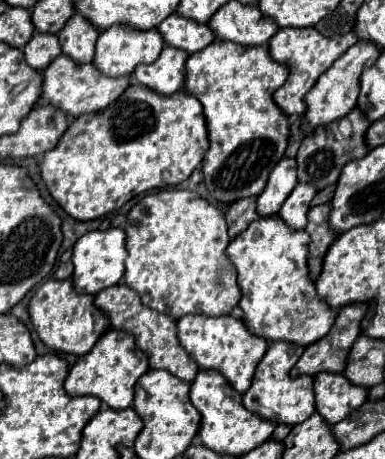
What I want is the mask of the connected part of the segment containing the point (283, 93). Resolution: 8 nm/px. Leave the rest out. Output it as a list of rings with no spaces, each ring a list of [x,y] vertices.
[[[280,28],[270,40],[268,40],[268,52],[272,60],[284,64],[290,72],[286,82],[274,92],[276,106],[286,114],[302,114],[304,112],[304,94],[316,84],[318,76],[326,72],[356,40],[354,32],[348,32],[340,38],[326,38],[316,28]]]

